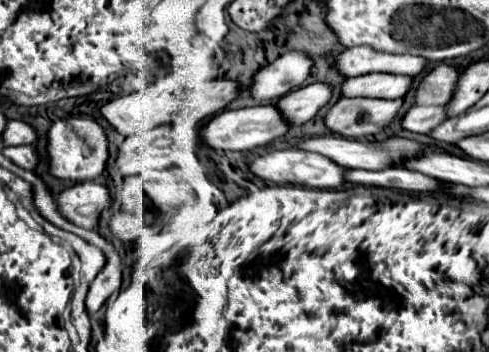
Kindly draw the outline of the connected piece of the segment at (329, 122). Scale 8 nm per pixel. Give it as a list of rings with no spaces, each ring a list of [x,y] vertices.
[[[341,98],[327,108],[323,122],[331,132],[345,138],[377,136],[393,120],[401,104],[401,100]]]

